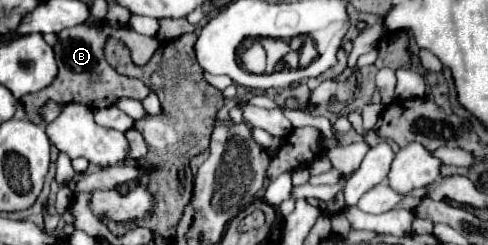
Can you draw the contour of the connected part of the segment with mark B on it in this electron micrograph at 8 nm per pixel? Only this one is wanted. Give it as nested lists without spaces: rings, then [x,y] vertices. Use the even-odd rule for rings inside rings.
[[[99,23],[99,25],[75,25],[69,29],[63,29],[57,35],[57,43],[53,45],[55,57],[57,57],[57,65],[59,65],[59,73],[53,79],[53,83],[37,93],[29,93],[21,99],[21,103],[25,105],[27,117],[35,119],[37,109],[41,107],[41,103],[45,103],[47,99],[53,101],[61,101],[61,103],[83,103],[91,109],[101,109],[101,107],[109,107],[113,105],[119,97],[133,97],[133,99],[143,99],[149,89],[143,81],[133,79],[133,77],[125,77],[119,75],[103,57],[103,43],[107,41],[107,37],[111,37],[115,33],[115,29],[107,23]]]

